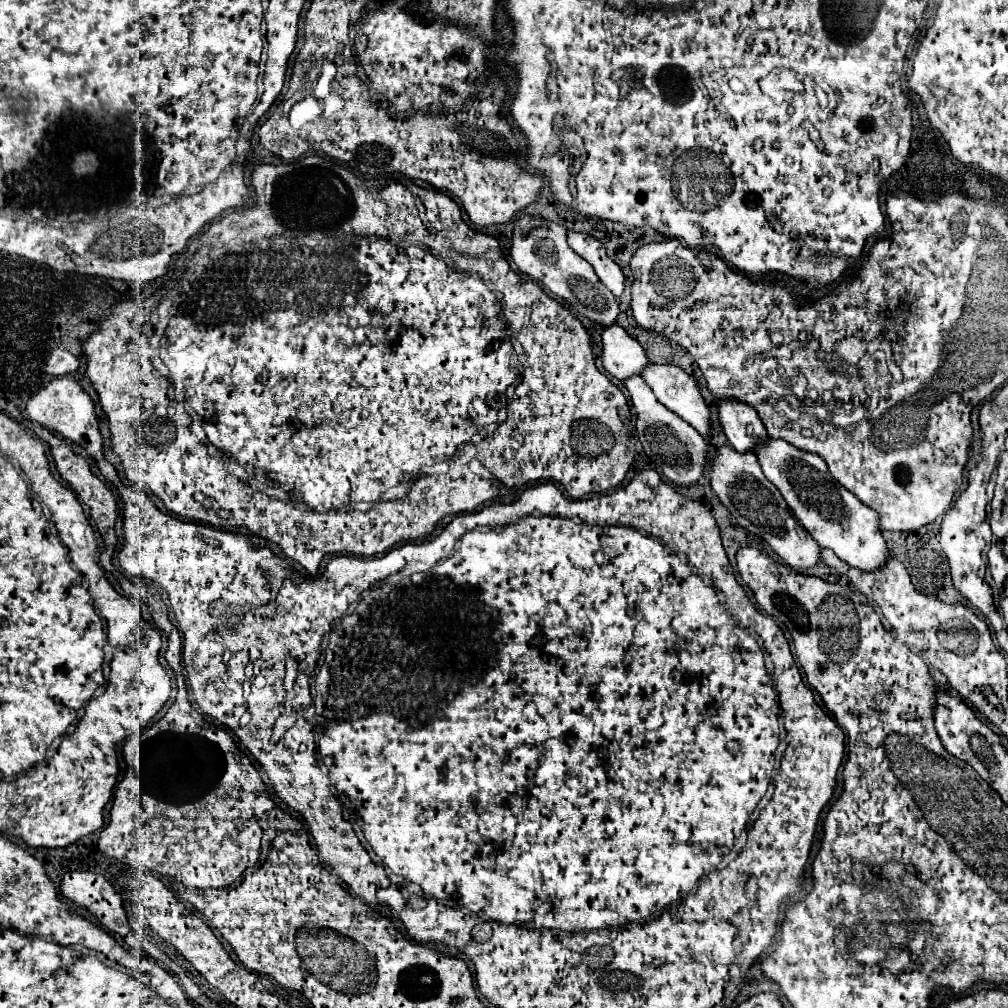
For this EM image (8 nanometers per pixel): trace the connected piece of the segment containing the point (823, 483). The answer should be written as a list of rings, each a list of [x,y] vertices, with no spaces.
[[[784,440],[764,442],[762,448],[756,450],[756,456],[766,478],[780,490],[782,498],[796,514],[800,524],[814,536],[814,540],[822,548],[830,548],[840,560],[864,572],[884,568],[890,552],[886,548],[886,540],[882,538],[878,512],[862,504],[844,486],[834,482],[832,488],[832,476],[820,456],[812,452],[800,452],[798,448],[784,444]]]

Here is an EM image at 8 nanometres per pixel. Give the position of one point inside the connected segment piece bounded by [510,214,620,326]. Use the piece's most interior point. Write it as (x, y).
(539, 248)

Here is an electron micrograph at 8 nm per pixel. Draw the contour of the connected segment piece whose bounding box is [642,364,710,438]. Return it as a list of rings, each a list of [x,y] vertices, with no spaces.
[[[650,364],[642,378],[668,410],[684,418],[704,438],[710,436],[710,410],[692,376],[678,366]]]

